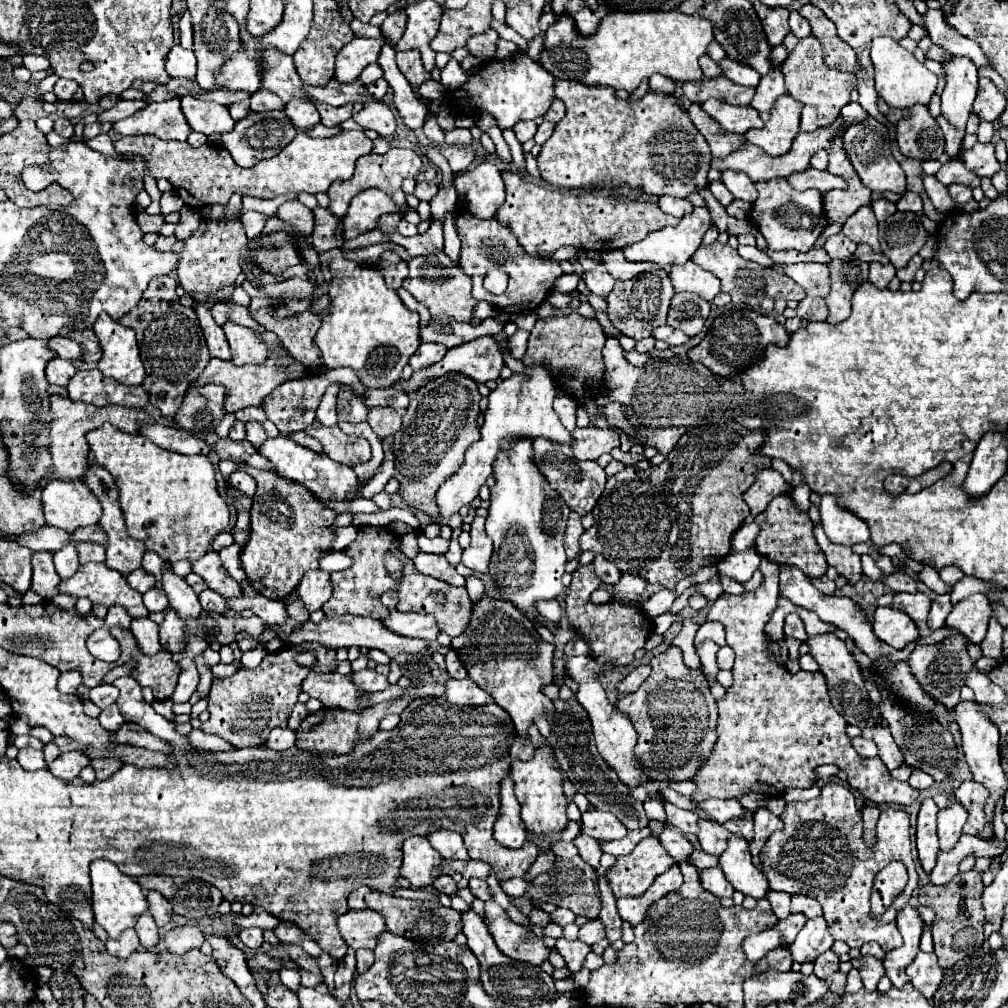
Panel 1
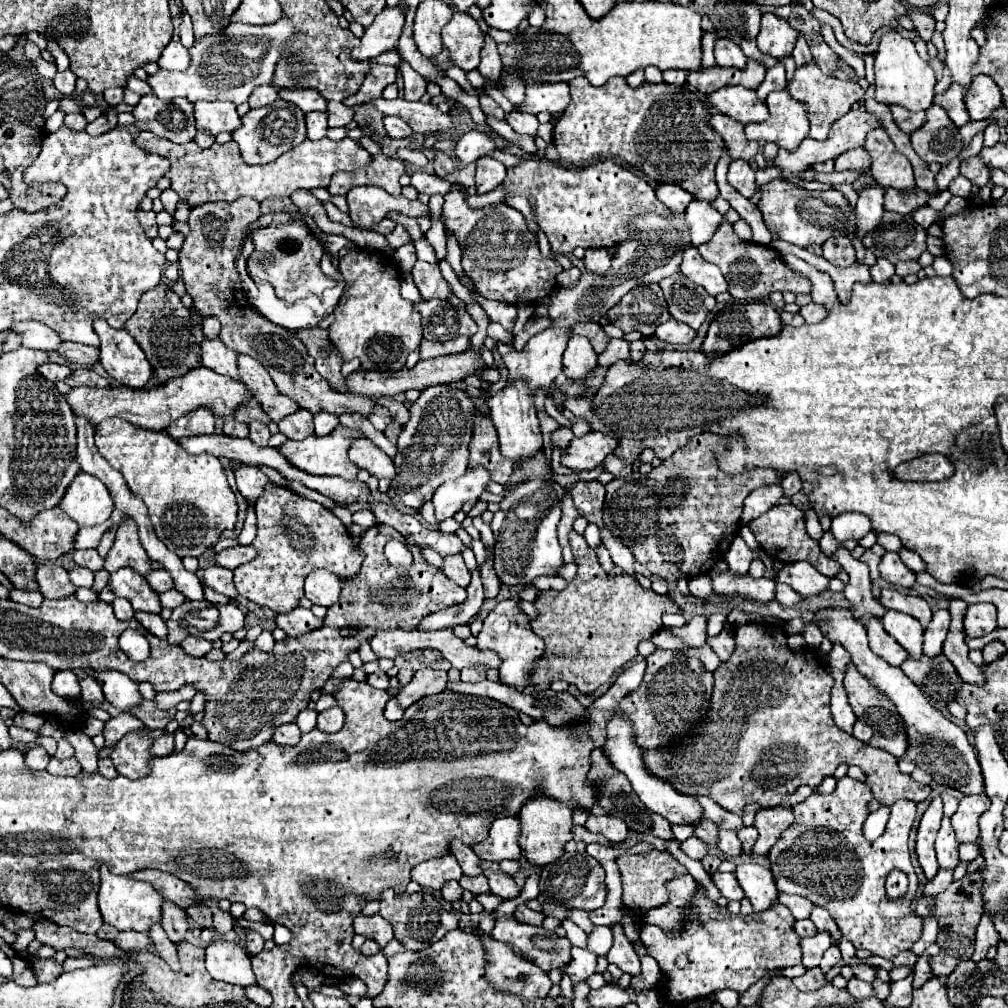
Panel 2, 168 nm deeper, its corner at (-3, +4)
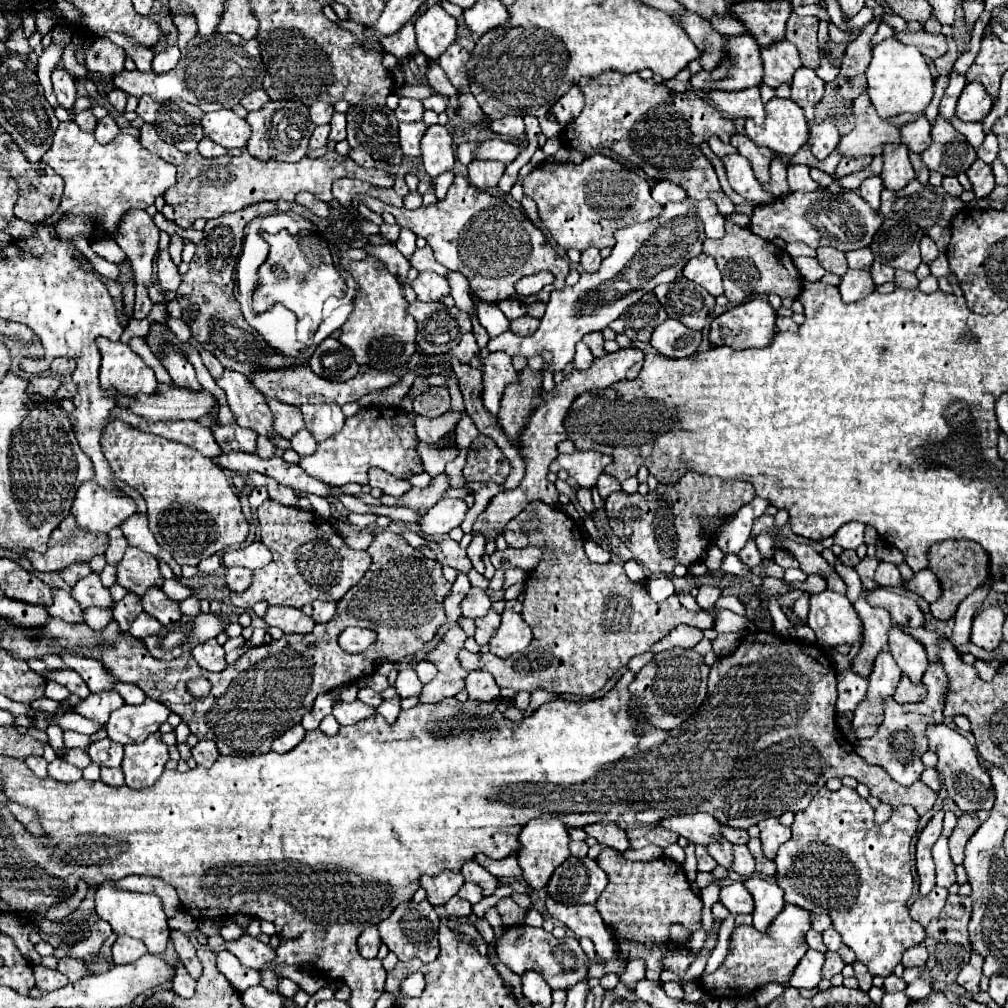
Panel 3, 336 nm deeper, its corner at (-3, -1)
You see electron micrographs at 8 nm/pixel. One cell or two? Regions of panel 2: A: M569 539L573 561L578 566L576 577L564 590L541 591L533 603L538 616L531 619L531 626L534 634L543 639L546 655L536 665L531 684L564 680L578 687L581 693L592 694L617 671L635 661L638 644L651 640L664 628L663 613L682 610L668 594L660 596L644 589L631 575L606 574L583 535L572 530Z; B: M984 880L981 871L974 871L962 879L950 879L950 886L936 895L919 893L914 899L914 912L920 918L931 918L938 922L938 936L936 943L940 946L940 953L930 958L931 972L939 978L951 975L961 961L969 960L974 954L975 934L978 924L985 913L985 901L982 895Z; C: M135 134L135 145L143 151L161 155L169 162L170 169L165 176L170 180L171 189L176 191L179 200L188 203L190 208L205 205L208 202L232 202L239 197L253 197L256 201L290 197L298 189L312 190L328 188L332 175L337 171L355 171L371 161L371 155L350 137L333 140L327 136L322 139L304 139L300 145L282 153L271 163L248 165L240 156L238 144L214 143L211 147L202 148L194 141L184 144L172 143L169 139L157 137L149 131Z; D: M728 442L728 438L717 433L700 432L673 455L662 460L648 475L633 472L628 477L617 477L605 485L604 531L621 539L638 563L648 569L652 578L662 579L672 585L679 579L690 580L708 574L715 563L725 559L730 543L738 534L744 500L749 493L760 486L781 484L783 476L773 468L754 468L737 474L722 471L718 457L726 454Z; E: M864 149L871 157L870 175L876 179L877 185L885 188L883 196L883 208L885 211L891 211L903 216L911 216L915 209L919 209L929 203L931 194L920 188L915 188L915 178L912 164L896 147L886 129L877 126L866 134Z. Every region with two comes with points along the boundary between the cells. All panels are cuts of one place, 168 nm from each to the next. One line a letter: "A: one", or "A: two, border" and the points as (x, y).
A: one
B: one
C: one
D: one
E: two, border (885, 188), (890, 186), (900, 190), (914, 188)

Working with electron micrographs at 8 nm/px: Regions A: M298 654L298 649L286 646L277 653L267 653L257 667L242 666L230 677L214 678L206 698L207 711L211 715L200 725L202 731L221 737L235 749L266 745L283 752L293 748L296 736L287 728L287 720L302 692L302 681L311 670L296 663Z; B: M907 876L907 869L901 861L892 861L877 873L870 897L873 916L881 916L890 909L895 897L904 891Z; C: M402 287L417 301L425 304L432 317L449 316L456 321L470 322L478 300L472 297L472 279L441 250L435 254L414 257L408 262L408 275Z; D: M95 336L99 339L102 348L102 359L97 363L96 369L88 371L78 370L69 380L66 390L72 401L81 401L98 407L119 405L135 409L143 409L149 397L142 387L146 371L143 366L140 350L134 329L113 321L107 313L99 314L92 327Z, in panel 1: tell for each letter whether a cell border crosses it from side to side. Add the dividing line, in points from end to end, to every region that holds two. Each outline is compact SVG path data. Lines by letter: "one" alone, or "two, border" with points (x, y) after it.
A: two, border (286, 726), (276, 726), (268, 734), (265, 741), (266, 744)
B: one
C: one
D: two, border (98, 367), (106, 376), (122, 384), (141, 386)

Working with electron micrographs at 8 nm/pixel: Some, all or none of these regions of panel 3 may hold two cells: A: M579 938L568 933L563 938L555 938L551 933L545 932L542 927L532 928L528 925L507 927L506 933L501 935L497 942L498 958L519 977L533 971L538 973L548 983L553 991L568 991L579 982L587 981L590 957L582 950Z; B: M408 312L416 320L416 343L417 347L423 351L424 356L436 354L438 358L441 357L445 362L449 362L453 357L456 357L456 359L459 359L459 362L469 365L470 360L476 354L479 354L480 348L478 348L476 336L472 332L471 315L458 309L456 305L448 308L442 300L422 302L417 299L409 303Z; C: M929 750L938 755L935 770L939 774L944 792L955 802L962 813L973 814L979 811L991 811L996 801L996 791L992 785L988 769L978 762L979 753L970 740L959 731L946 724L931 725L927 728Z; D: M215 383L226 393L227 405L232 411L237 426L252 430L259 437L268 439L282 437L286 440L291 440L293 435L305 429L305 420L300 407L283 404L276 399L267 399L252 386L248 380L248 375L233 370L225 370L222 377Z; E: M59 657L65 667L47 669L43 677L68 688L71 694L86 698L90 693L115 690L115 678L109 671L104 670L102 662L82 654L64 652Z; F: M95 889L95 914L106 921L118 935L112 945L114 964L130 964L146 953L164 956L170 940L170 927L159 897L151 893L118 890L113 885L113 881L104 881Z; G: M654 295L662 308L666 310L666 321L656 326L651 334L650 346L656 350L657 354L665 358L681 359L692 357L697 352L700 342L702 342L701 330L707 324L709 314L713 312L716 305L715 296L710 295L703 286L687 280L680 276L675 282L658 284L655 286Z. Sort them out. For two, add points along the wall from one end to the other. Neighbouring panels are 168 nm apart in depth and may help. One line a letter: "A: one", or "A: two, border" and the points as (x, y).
A: one
B: two, border (471, 331), (469, 330), (451, 350), (444, 353), (441, 357)
C: one
D: two, border (267, 399), (266, 403), (272, 415), (272, 425), (279, 436)
E: two, border (65, 667), (73, 669), (91, 692)
F: two, border (118, 936), (124, 934), (137, 938), (145, 946), (147, 952)
G: two, border (669, 317), (685, 325), (700, 331)

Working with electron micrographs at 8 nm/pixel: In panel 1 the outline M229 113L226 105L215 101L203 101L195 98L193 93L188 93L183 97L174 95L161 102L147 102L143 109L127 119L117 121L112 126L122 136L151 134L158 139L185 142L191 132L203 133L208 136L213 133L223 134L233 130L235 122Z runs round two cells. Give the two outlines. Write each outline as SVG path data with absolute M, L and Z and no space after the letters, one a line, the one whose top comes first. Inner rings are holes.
M193 93L180 97L183 115L192 132L213 135L233 130L235 122L226 105L215 101L203 101L195 98Z
M180 96L147 105L131 117L112 125L122 136L151 134L158 139L185 142L192 130L183 115Z

